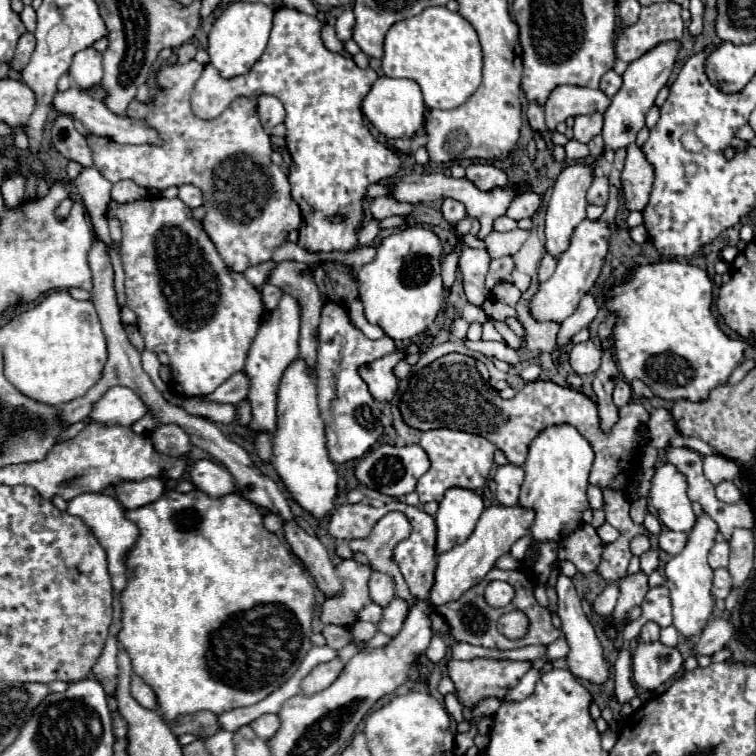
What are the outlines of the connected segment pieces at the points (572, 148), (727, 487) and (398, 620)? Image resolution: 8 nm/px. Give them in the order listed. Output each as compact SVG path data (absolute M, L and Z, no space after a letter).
M569 140L565 144L565 152L567 152L569 160L581 160L581 158L589 156L589 148L585 144L581 144L579 140Z
M723 480L723 482L719 482L715 490L717 490L717 498L723 500L723 502L727 502L727 504L739 502L739 500L743 498L741 492L737 490L737 486L735 486L731 480Z
M393 598L391 604L385 608L383 618L381 618L381 622L377 624L377 628L379 628L381 632L389 634L389 636L395 636L395 634L401 630L401 626L403 626L407 614L409 614L407 604L405 604L401 598Z

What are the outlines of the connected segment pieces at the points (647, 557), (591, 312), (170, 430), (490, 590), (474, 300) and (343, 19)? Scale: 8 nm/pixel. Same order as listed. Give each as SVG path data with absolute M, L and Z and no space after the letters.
M647 550L641 556L641 572L651 574L657 566L659 566L659 554L657 554L657 550Z
M585 294L581 298L577 310L561 324L561 330L557 334L557 342L559 344L571 342L571 336L573 334L577 334L581 328L587 328L593 322L593 318L597 316L597 310L599 310L599 306L597 306L595 298L591 294Z
M159 424L151 434L151 442L155 446L157 452L161 454L171 454L173 458L179 458L179 456L185 456L189 450L191 450L191 442L189 442L189 436L179 428L179 426L173 426L173 424Z
M491 582L487 588L485 588L485 602L493 608L501 608L501 606L507 606L515 596L515 590L511 584L507 582Z
M469 246L463 248L461 258L459 258L459 270L463 276L463 288L465 288L465 296L471 304L483 306L485 298L485 290L483 290L483 278L489 270L489 254L487 250L473 250Z
M347 8L345 12L341 12L341 16L337 18L335 22L335 30L337 30L337 38L341 42L347 42L351 38L351 30L353 30L353 24L355 24L355 16L353 16L353 10Z

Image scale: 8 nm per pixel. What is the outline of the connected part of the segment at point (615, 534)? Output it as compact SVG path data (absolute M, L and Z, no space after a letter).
M605 522L601 528L597 528L597 534L601 536L601 540L605 542L605 544L609 544L609 542L615 542L617 538L619 538L619 530L615 530L609 522Z

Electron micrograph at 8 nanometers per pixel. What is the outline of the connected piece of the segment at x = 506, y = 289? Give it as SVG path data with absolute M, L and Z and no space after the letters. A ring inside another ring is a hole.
M501 282L499 286L495 286L493 290L493 296L505 304L511 304L511 306L517 306L517 300L521 298L521 292L513 286L513 284L507 284L507 282ZM509 292L517 292L517 294L509 294Z

